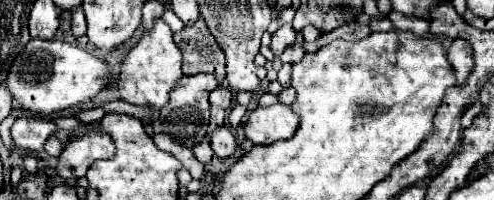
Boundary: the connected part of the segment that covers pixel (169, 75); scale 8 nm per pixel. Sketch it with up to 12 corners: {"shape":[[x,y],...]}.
{"shape":[[163,19],[125,57],[123,101],[163,109],[183,77]]}

